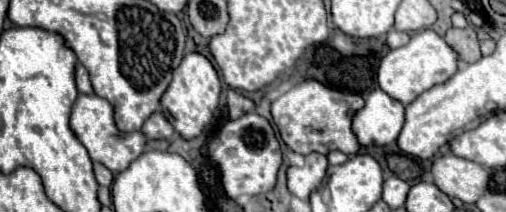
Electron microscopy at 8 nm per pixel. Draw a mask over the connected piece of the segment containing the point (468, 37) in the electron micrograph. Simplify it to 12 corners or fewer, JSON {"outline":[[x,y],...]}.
{"outline":[[451,27],[445,41],[459,59],[473,63],[481,59],[477,31]]}

